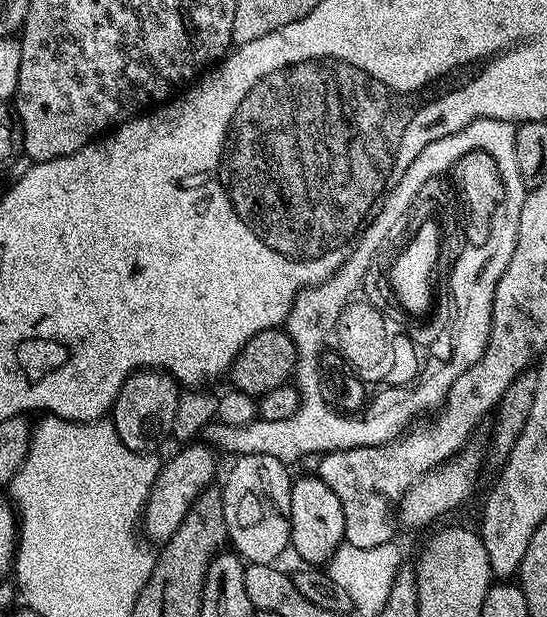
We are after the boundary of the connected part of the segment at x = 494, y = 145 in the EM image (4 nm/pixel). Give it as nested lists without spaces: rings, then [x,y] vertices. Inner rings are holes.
[[[478,119],[475,123],[469,123],[467,127],[452,133],[448,137],[440,137],[440,141],[429,143],[420,153],[420,157],[416,157],[416,161],[412,161],[412,165],[408,165],[404,177],[400,177],[398,182],[389,188],[388,194],[381,200],[380,210],[365,224],[356,246],[351,250],[350,256],[346,259],[345,265],[341,267],[338,274],[332,276],[325,283],[316,283],[312,287],[306,287],[294,299],[294,307],[290,311],[290,316],[286,319],[284,329],[292,337],[292,341],[296,342],[298,335],[300,335],[300,323],[306,317],[312,317],[314,313],[318,313],[318,337],[326,337],[326,339],[322,339],[322,347],[318,347],[318,363],[314,363],[314,367],[318,367],[318,379],[322,379],[322,399],[326,399],[326,407],[330,407],[330,411],[334,411],[334,415],[338,415],[338,419],[366,417],[366,415],[376,413],[376,409],[380,409],[380,405],[378,405],[380,397],[388,391],[402,389],[402,387],[422,387],[422,385],[426,387],[427,384],[432,386],[438,383],[435,377],[392,381],[392,369],[396,367],[396,363],[378,363],[378,365],[372,365],[372,367],[362,367],[362,365],[354,363],[342,347],[338,319],[334,319],[334,323],[330,319],[330,315],[334,313],[330,309],[334,307],[334,303],[340,297],[338,295],[339,284],[343,280],[348,281],[362,275],[366,263],[370,263],[368,255],[374,253],[374,247],[378,247],[378,243],[382,243],[382,239],[386,239],[386,235],[395,235],[397,223],[404,221],[406,208],[416,204],[415,191],[418,191],[418,187],[421,187],[430,175],[442,171],[442,167],[446,167],[446,163],[450,163],[450,159],[458,159],[458,155],[469,151],[470,148],[483,147],[486,151],[490,151],[491,155],[494,155],[497,159],[499,167],[502,167],[503,175],[506,176],[507,203],[509,203],[506,219],[508,221],[502,224],[499,229],[498,239],[494,243],[494,247],[497,255],[506,255],[511,258],[512,249],[516,245],[520,209],[524,205],[528,190],[524,181],[520,181],[520,168],[516,165],[516,133],[514,128],[515,124],[505,123],[499,119]],[[378,369],[386,369],[386,371],[376,375],[376,377],[366,377],[362,373],[362,371],[378,371]]]

